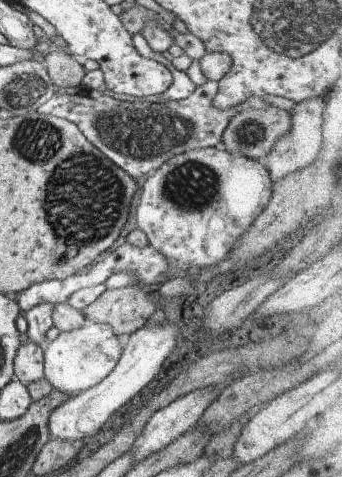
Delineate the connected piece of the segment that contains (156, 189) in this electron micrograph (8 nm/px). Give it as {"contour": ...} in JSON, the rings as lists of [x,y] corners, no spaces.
{"contour":[[[215,147],[190,150],[167,159],[153,175],[145,178],[145,182],[140,185],[135,221],[137,227],[148,237],[149,246],[169,261],[167,277],[203,272],[229,257],[237,241],[245,235],[269,204],[273,185],[269,171],[265,169],[262,161],[253,161],[245,155],[235,155]]]}

